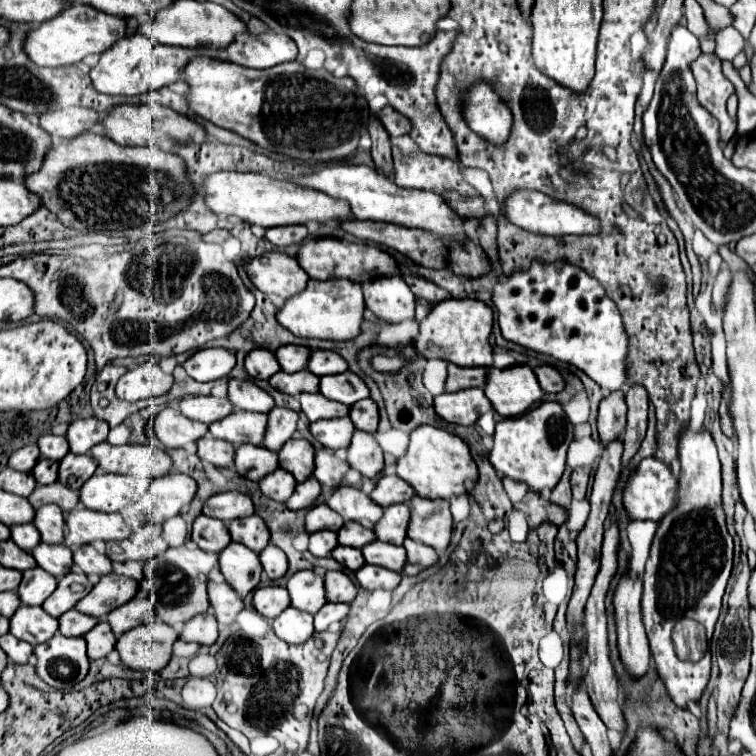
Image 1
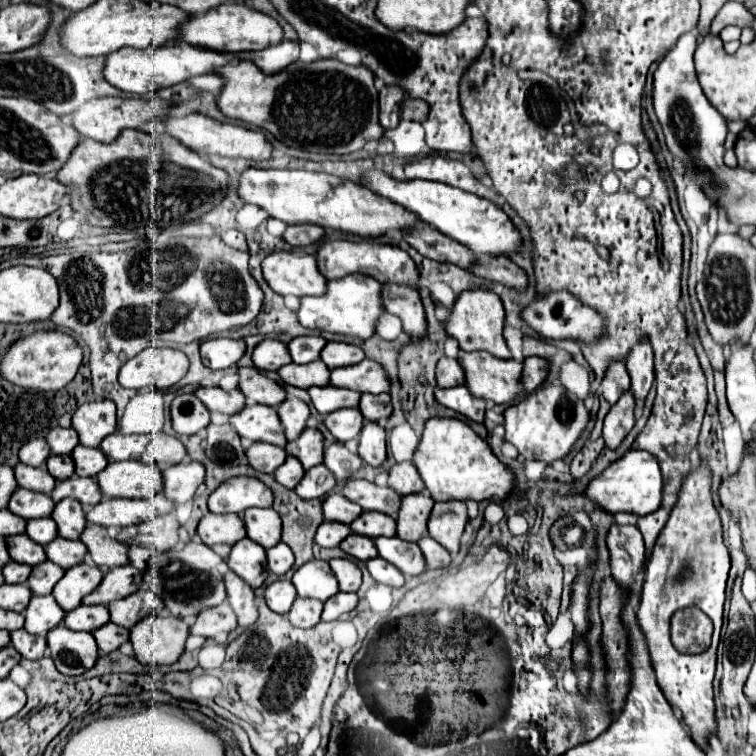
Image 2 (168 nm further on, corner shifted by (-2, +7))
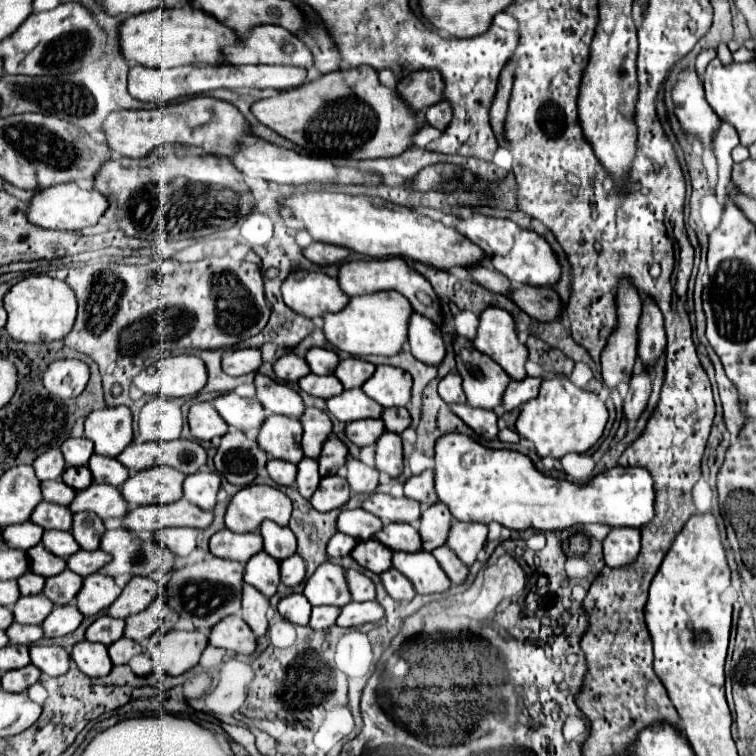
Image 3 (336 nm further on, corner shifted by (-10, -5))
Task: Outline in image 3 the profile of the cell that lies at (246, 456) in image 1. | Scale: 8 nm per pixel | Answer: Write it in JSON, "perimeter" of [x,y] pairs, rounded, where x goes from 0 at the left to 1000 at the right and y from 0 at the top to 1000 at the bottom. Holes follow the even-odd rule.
{"perimeter":[[[354,608],[352,622],[357,632],[370,643],[386,643],[392,638],[392,616],[378,608]]]}

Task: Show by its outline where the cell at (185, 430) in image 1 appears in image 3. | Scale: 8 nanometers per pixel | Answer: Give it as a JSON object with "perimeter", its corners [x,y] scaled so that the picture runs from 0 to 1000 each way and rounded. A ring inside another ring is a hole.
{"perimeter":[[[265,532],[265,534],[257,534],[251,540],[249,561],[251,561],[254,577],[265,585],[294,577],[302,569],[302,561],[291,553],[286,540],[275,532]]]}

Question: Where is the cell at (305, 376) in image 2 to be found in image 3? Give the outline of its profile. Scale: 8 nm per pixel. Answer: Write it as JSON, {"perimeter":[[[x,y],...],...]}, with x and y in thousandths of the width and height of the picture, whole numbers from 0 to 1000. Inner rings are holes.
{"perimeter":[[[407,495],[402,500],[397,500],[397,513],[413,524],[421,524],[421,526],[439,526],[439,524],[447,524],[455,513],[452,513],[452,505],[444,500],[444,497],[421,497],[421,495]]]}

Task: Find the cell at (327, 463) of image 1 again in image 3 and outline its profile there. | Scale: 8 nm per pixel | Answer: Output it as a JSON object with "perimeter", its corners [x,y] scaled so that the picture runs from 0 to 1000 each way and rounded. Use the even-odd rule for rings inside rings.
{"perimeter":[[[460,603],[455,630],[458,630],[458,635],[460,635],[468,653],[489,653],[500,643],[503,624],[497,619],[489,619],[481,611]]]}

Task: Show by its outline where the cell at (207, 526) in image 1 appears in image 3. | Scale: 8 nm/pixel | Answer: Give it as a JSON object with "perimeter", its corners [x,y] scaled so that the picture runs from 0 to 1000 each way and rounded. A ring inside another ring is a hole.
{"perimeter":[[[296,698],[278,712],[278,730],[288,738],[325,743],[331,741],[331,735],[341,733],[344,728],[347,728],[347,709],[341,709],[341,704],[312,706]]]}

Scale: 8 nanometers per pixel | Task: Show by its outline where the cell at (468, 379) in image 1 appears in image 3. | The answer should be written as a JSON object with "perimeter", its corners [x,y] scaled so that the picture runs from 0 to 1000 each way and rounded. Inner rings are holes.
{"perimeter":[[[595,492],[593,497],[587,497],[579,508],[579,521],[585,524],[585,529],[590,529],[590,534],[614,534],[616,524],[611,519],[611,503],[606,497],[606,492]]]}

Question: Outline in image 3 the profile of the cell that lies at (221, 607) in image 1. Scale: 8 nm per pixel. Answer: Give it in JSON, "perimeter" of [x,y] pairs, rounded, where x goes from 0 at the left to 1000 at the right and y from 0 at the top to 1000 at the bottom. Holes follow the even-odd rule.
{"perimeter":[[[323,772],[317,815],[333,831],[333,836],[339,841],[349,841],[352,833],[354,833],[354,820],[352,820],[352,807],[354,804],[357,804],[354,791],[347,788],[347,783],[341,783],[336,775]]]}

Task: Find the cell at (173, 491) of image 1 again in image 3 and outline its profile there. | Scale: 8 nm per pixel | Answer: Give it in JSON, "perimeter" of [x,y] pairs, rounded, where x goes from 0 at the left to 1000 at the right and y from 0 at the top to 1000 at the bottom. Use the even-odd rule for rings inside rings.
{"perimeter":[[[262,622],[259,627],[246,630],[243,635],[243,659],[267,675],[280,675],[286,669],[286,653],[291,648],[288,624]]]}

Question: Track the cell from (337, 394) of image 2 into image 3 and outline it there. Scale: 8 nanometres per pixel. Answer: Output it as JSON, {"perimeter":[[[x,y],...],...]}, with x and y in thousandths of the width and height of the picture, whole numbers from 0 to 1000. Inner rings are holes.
{"perimeter":[[[466,513],[455,516],[452,521],[431,529],[434,545],[442,548],[450,558],[468,558],[479,553],[503,553],[505,550],[505,537],[489,524],[479,519],[479,513]]]}

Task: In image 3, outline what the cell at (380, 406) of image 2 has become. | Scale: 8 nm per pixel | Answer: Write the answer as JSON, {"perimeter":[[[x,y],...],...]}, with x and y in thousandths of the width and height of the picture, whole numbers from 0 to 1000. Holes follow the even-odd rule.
{"perimeter":[[[511,540],[505,548],[505,556],[511,561],[511,569],[524,571],[524,574],[532,574],[545,558],[542,545],[537,540]]]}

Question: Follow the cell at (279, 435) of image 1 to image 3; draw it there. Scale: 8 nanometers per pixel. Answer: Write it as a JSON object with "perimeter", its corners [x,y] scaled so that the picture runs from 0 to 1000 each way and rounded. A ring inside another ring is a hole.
{"perimeter":[[[405,540],[397,558],[402,561],[402,579],[399,593],[407,606],[421,606],[421,598],[426,598],[426,587],[439,574],[439,556],[431,545],[421,540]]]}

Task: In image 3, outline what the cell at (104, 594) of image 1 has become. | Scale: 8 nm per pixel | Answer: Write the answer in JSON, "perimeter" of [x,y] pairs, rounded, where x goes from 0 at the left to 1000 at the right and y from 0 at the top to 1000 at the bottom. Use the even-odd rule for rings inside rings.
{"perimeter":[[[177,762],[167,772],[167,778],[156,788],[156,794],[143,804],[143,815],[148,815],[148,817],[177,815],[177,812],[188,810],[201,794],[206,794],[212,788],[212,783],[214,783],[214,775],[209,770],[204,770],[201,765]]]}

